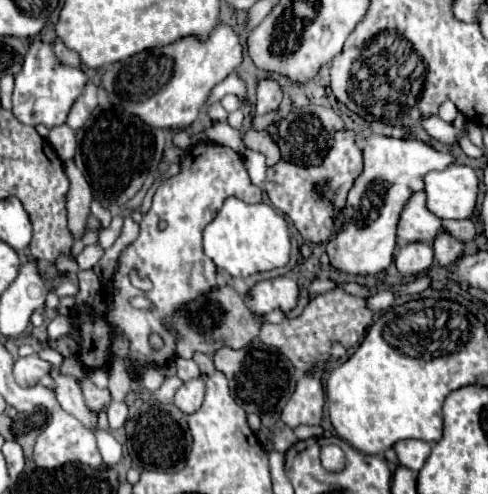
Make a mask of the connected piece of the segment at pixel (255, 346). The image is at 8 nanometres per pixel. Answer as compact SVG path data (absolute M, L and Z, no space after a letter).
M254 339L250 345L234 351L230 347L222 347L214 353L214 367L222 371L228 379L230 393L238 405L246 413L256 413L262 421L262 427L270 433L270 439L274 443L274 449L280 453L286 453L288 447L292 447L298 437L294 437L292 429L282 423L280 411L284 409L286 401L292 397L296 389L296 377L294 377L294 365L290 365L290 359L284 357L284 375L282 375L282 357L274 347L262 345L258 339Z

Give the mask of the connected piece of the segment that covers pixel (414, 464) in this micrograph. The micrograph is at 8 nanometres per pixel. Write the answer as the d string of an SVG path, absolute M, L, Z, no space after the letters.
M406 439L406 441L398 441L394 445L394 451L396 451L402 467L414 469L414 473L418 473L424 465L426 457L430 455L430 443L418 441L418 439Z

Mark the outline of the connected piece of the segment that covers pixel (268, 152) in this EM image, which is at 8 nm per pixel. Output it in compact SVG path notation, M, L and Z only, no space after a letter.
M246 131L242 135L242 143L252 149L252 151L258 151L266 157L266 165L272 167L280 161L280 149L278 145L270 139L270 135L266 131Z

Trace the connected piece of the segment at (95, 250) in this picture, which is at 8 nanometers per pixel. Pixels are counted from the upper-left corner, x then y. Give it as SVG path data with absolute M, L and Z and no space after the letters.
M97 244L86 246L80 255L76 258L77 264L80 269L92 269L92 268L83 268L82 263L94 263L93 260L99 259L99 255L103 254L103 249L98 247Z

